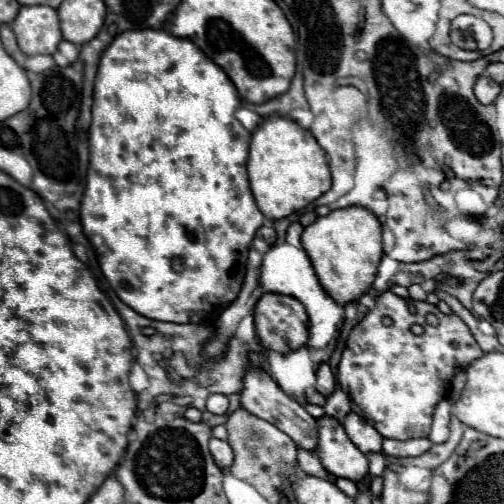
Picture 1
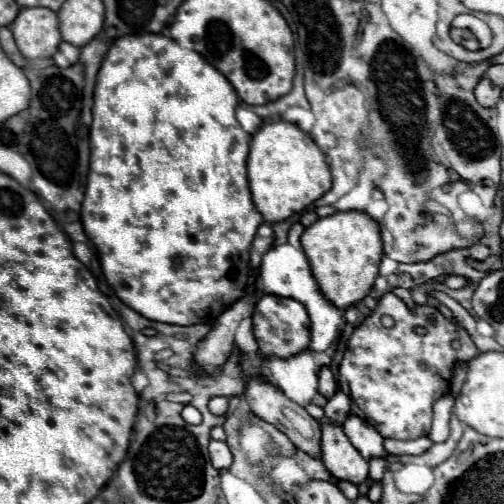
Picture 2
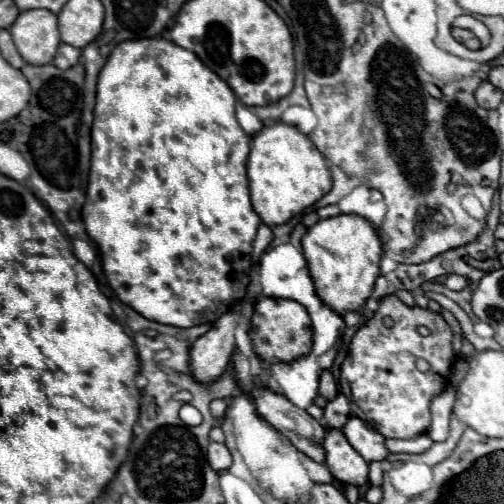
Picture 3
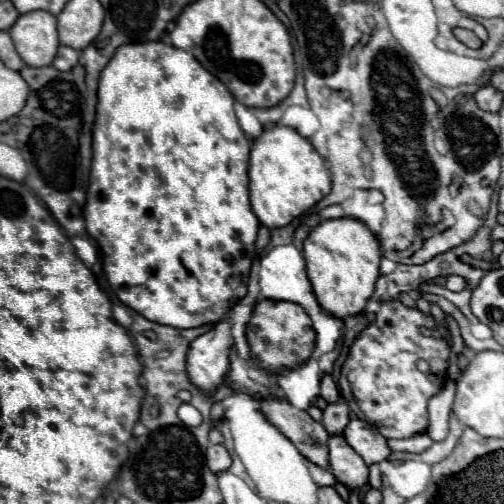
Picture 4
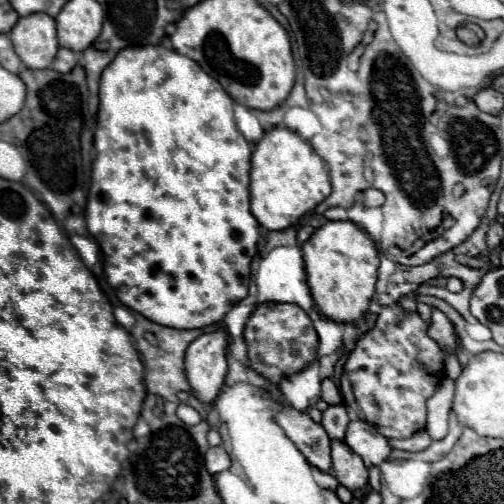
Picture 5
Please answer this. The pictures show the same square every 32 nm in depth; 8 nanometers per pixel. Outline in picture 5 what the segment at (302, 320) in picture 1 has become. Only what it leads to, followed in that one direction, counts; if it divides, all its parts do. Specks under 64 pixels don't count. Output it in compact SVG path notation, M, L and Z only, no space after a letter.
M258 304L246 324L244 340L248 348L250 368L264 376L268 384L276 388L280 388L284 378L294 376L316 362L318 354L318 334L314 330L314 324L310 316L296 304Z

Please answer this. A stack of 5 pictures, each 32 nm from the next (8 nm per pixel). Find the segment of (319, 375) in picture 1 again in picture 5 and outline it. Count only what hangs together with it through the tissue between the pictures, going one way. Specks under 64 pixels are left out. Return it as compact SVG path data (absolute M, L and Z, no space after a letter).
M324 380L322 382L322 398L332 406L332 404L342 404L342 396L340 396L340 392L338 392L338 388L334 386L334 382L332 380Z

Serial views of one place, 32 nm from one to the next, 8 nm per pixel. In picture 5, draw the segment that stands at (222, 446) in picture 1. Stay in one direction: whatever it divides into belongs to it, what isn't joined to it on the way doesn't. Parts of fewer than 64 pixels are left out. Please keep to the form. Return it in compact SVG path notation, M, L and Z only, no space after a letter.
M220 446L210 448L210 450L206 452L206 468L208 468L208 472L210 472L212 476L228 470L230 464L232 464L232 462L230 462L230 456L228 456Z

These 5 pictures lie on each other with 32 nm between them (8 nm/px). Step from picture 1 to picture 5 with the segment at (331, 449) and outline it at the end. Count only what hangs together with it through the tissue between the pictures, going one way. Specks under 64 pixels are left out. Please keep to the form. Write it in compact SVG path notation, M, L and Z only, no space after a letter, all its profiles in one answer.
M332 442L332 474L350 492L364 488L368 482L368 468L362 458L354 454L344 442Z

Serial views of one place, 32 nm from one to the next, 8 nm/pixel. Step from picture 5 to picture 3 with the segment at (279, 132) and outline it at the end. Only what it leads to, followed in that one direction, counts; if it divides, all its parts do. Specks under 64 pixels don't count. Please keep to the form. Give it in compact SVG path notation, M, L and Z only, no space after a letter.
M274 122L264 126L260 134L252 138L248 158L250 198L256 214L268 226L286 224L292 216L302 214L332 188L330 170L324 156L316 150L308 136L300 134L294 126Z

